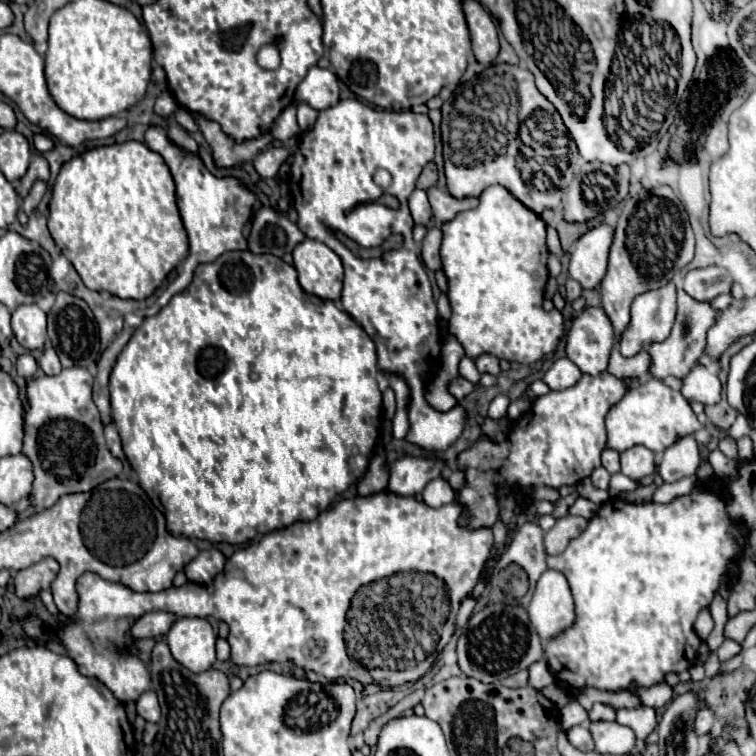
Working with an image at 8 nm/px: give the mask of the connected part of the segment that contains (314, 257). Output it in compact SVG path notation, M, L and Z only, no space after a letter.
M318 240L300 242L294 252L294 268L298 270L298 280L308 294L324 300L340 300L342 292L342 262L340 258Z

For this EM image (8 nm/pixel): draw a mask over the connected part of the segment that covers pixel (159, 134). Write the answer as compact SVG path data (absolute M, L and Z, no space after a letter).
M150 126L146 132L146 144L150 150L162 154L164 162L168 164L174 184L176 184L176 202L178 202L178 210L184 222L184 228L188 232L188 240L190 240L190 254L188 258L180 264L180 274L176 276L176 280L167 286L156 301L156 314L170 301L170 298L184 290L198 264L202 262L212 262L212 258L218 258L220 254L228 252L228 250L246 250L248 242L242 234L244 224L250 220L252 216L252 206L256 202L256 194L250 192L238 178L234 176L224 176L218 178L214 174L210 174L210 170L206 168L206 164L192 152L186 152L184 148L176 146L168 136L166 130L162 126Z

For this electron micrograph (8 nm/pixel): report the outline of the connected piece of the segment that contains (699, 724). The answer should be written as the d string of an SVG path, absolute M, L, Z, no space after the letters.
M710 708L700 710L700 714L696 716L696 732L698 732L698 736L708 734L712 730L712 726L714 726L714 712Z

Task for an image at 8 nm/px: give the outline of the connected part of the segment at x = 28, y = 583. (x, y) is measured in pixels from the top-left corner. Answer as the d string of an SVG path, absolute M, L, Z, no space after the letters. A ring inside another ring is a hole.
M44 558L24 570L18 570L14 576L16 594L20 598L28 598L28 596L36 596L44 588L50 588L52 580L58 574L58 568L60 566L54 558Z

